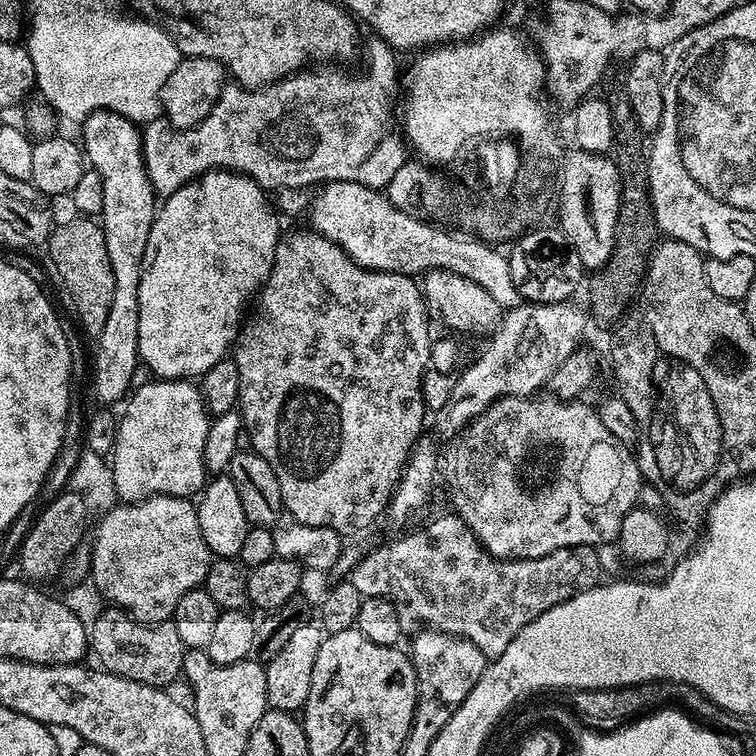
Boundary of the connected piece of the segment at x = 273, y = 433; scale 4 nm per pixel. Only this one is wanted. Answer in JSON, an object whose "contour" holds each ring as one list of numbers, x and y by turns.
{"contour":[[292,232,281,235,276,247,276,261,259,293,260,309,252,321,239,329,234,345,234,359,238,366,240,399,238,411,242,426,252,439,251,451,256,452,274,470,278,487,282,490,284,512,306,522,306,526,322,526,341,534,360,532,368,528,379,516,385,515,388,501,396,483,400,481,412,448,421,439,426,409,422,398,422,378,430,368,430,350,434,333,428,329,430,319,421,285,411,275,396,272,381,272,364,268,347,256,334,242,327,240,321,232]]}

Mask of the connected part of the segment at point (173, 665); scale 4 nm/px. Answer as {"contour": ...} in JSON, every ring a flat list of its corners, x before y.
{"contour":[[123,608,108,609,90,624,90,648,100,659,99,667,114,676,125,676,153,686,168,686,175,676,181,675,185,646,178,638,178,630,172,623,142,624,132,619]]}

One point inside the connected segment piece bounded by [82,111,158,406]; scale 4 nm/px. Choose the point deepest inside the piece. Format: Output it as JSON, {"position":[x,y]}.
{"position":[113,146]}

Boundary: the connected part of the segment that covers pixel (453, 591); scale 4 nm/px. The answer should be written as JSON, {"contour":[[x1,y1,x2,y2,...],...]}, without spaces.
{"contour":[[455,514,440,516,437,520,430,521,425,528,420,528,417,532,412,532,409,536,404,536,401,540,394,541,393,544,386,544,374,552,369,553,369,551,367,551,361,557,356,568,353,569,350,575,350,583,360,591,361,597,386,596,389,600,395,600,400,621,403,622,405,629,412,630,417,626,423,626,428,630,448,632,452,636,460,636,463,640,474,642,474,646,478,646,478,650,482,650,482,654,489,658,502,655,506,650,506,646,510,646,510,642,514,642,516,635,530,622,534,622,534,618,546,614,546,610,550,610,554,606,566,602,571,596,576,596,579,592,587,590,587,588,596,587,597,584,601,583,601,580,602,571,599,564,599,554,595,547,587,544,579,544,573,548,559,548,550,554,546,554,542,558,534,558,533,560,498,560,480,545,480,541,477,540,474,533,468,529,467,522,465,522,461,516]]}

